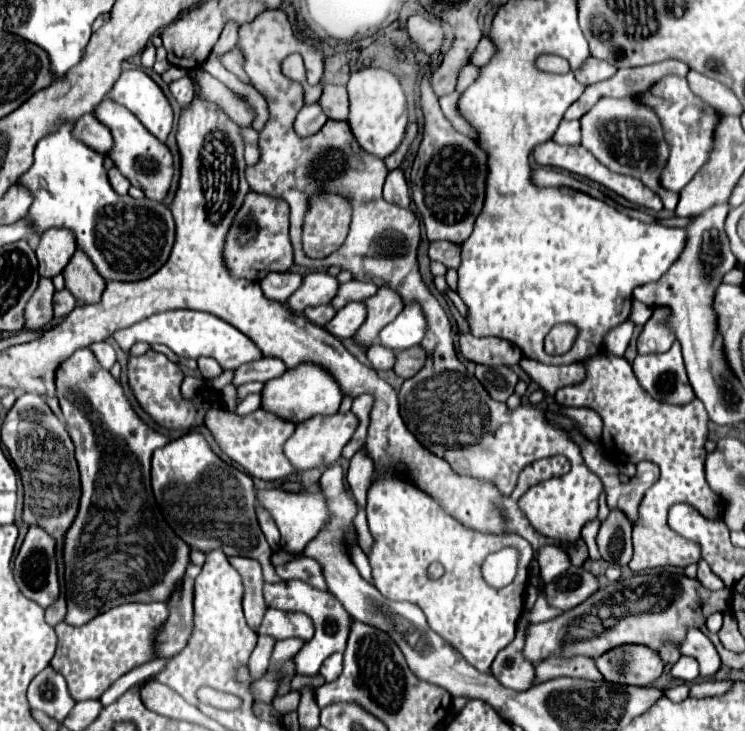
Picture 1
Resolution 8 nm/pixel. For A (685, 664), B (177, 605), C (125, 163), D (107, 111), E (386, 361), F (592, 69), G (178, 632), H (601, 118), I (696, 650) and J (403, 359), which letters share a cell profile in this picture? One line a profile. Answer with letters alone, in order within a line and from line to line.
A
B G
C D
E
F
H
I
J

